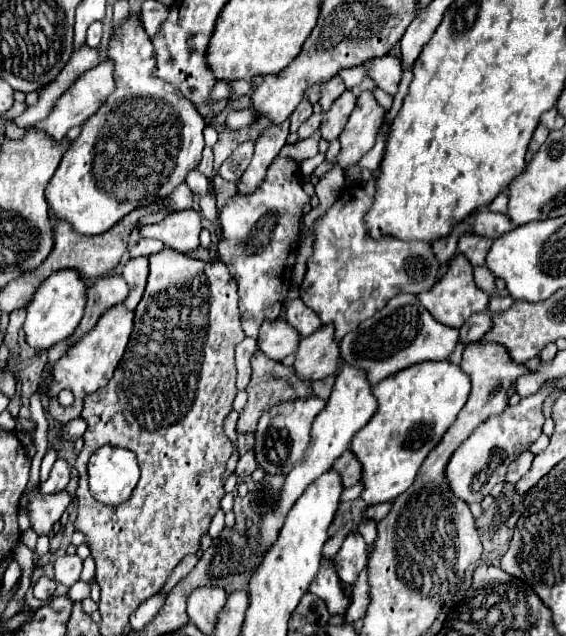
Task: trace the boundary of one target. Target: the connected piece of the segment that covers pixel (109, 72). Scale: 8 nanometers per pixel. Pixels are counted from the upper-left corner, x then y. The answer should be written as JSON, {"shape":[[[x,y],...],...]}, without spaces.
{"shape":[[[103,61],[101,65],[89,69],[87,73],[83,73],[57,101],[57,105],[53,107],[53,111],[49,113],[47,119],[39,121],[35,127],[43,129],[45,133],[49,133],[55,139],[63,139],[67,135],[67,131],[75,125],[83,125],[89,117],[93,117],[97,113],[97,109],[105,103],[105,99],[115,91],[115,83],[113,83],[113,63],[111,61]]]}

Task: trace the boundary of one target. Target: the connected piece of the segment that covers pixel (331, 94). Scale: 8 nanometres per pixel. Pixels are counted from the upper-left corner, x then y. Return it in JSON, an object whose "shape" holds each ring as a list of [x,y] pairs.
{"shape":[[[335,75],[331,81],[327,81],[327,83],[323,85],[321,99],[319,99],[323,112],[327,112],[330,109],[333,101],[335,101],[343,91],[345,91],[345,85],[343,85],[343,79],[341,79],[339,75]]]}

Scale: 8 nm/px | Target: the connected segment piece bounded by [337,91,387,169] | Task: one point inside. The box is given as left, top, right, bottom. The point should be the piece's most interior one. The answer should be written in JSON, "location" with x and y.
{"location":[360,134]}

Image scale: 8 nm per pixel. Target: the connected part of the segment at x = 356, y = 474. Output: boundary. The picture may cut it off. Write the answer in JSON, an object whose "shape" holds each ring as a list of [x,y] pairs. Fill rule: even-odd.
{"shape":[[[345,451],[345,455],[341,455],[337,459],[337,463],[333,463],[333,469],[339,471],[345,487],[353,487],[353,485],[361,483],[361,471],[363,471],[363,467],[357,461],[357,457],[353,455],[353,451]]]}

